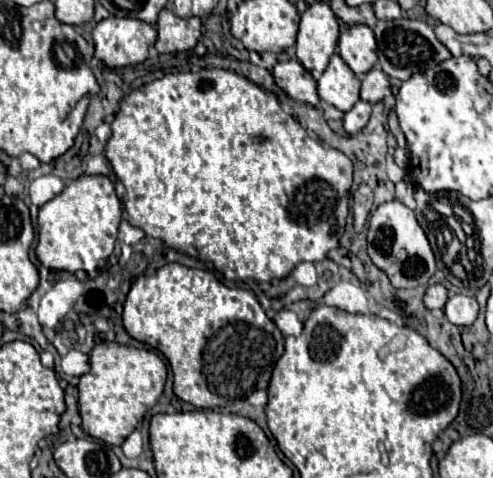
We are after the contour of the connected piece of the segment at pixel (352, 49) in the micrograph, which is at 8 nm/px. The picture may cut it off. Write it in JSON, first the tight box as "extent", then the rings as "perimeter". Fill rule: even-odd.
{"extent":[338,25,376,73],"perimeter":[[[352,25],[338,39],[338,53],[356,73],[368,73],[376,63],[376,39],[368,25]]]}

